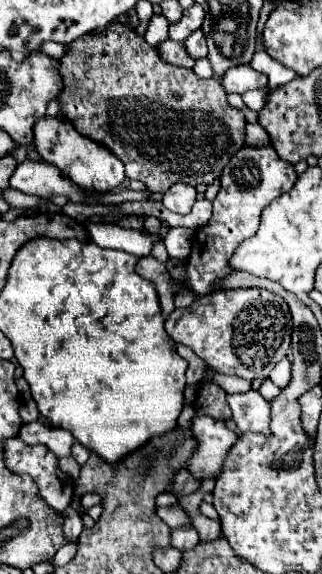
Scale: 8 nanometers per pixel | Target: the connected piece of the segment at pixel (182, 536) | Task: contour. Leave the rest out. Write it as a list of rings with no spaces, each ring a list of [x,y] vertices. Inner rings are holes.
[[[174,529],[172,531],[172,547],[180,549],[180,551],[188,551],[198,543],[198,533],[196,529]]]

